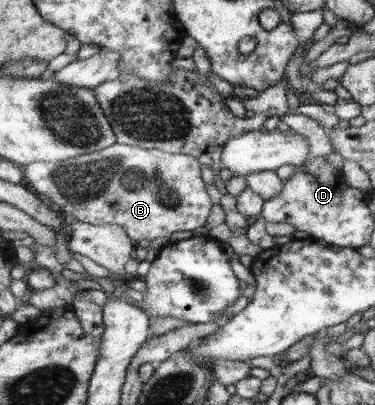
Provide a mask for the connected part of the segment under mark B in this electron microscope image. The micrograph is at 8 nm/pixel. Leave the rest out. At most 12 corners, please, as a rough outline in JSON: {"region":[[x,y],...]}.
{"region":[[115,143],[23,167],[29,186],[136,243],[203,227],[197,157]]}

